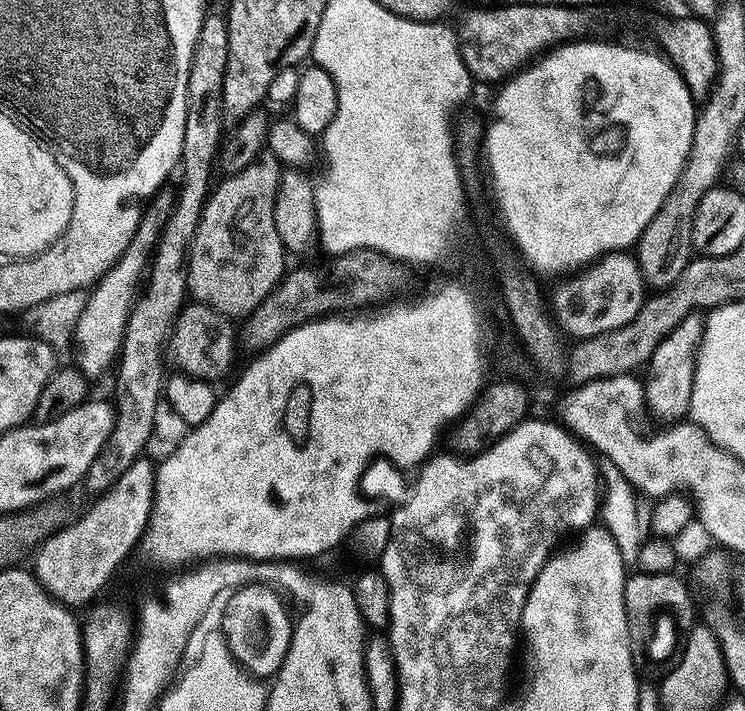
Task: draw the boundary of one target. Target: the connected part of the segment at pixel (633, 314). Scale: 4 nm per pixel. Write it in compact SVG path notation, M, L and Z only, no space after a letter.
M614 252L597 260L561 284L564 285L557 290L556 297L550 300L550 308L560 331L571 339L573 336L576 342L593 340L630 326L650 299L650 289L640 263L628 252Z

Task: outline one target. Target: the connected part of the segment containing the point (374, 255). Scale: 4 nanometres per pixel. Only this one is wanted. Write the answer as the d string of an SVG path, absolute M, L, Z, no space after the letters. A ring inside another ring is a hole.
M363 248L345 256L337 256L331 262L332 269L329 270L328 276L320 268L296 268L293 272L291 269L285 275L278 287L270 294L270 298L262 302L260 309L243 321L242 331L238 336L243 351L245 348L246 351L252 352L251 354L269 352L279 340L286 338L286 334L290 334L304 324L312 324L315 320L322 320L333 314L355 313L359 309L356 307L360 304L360 296L388 296L391 292L400 292L404 288L400 279L403 278L405 269L397 261L383 256L380 252Z

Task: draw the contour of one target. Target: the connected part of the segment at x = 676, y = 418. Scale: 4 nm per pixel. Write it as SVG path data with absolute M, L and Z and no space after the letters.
M697 314L686 318L658 350L654 350L654 358L646 365L648 380L643 381L644 397L648 400L648 410L653 417L660 419L664 426L679 424L691 413L694 398L694 378L696 377L696 363L700 357L700 347L704 341L703 315Z

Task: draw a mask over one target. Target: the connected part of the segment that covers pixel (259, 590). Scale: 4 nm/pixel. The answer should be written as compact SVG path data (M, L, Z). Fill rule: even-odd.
M250 584L243 588L246 589L235 591L227 601L230 614L228 622L222 622L224 636L232 656L241 668L257 679L270 680L279 675L289 656L295 623L275 589L264 584Z

